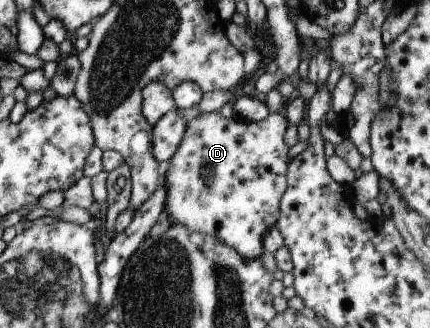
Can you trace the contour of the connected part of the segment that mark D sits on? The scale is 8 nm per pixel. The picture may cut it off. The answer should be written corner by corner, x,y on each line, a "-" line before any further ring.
214,112
200,113
200,117
192,118
187,123
188,127
186,128
185,136
179,143
177,150
174,151
173,157
165,166
161,167
161,170
165,173
163,177
166,188
166,201
163,209
170,220
170,225
174,222
175,224
183,225
191,232
213,235
218,241
228,244
234,251
237,251
237,254
241,255
245,260
258,258
262,254
262,240
265,233
276,223
280,198
286,189
286,170
290,164
289,148
284,143
284,134
288,125
286,119
275,112
271,112
261,122
252,123
245,122
243,119
236,117
236,115
232,119
225,119
219,112

